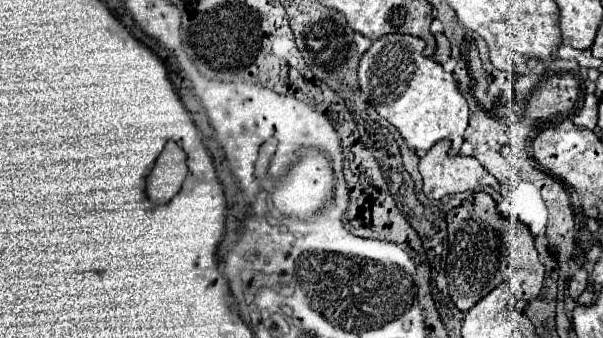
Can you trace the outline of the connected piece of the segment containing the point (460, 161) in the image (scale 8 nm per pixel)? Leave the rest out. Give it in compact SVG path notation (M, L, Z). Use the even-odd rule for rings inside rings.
M440 140L436 142L426 156L420 158L420 174L424 180L422 192L426 194L426 198L430 200L440 200L444 196L450 194L460 194L460 192L472 192L478 190L482 186L490 186L494 190L498 190L498 180L476 160L476 158L466 158L466 156L448 156L450 150L450 142L448 140Z

